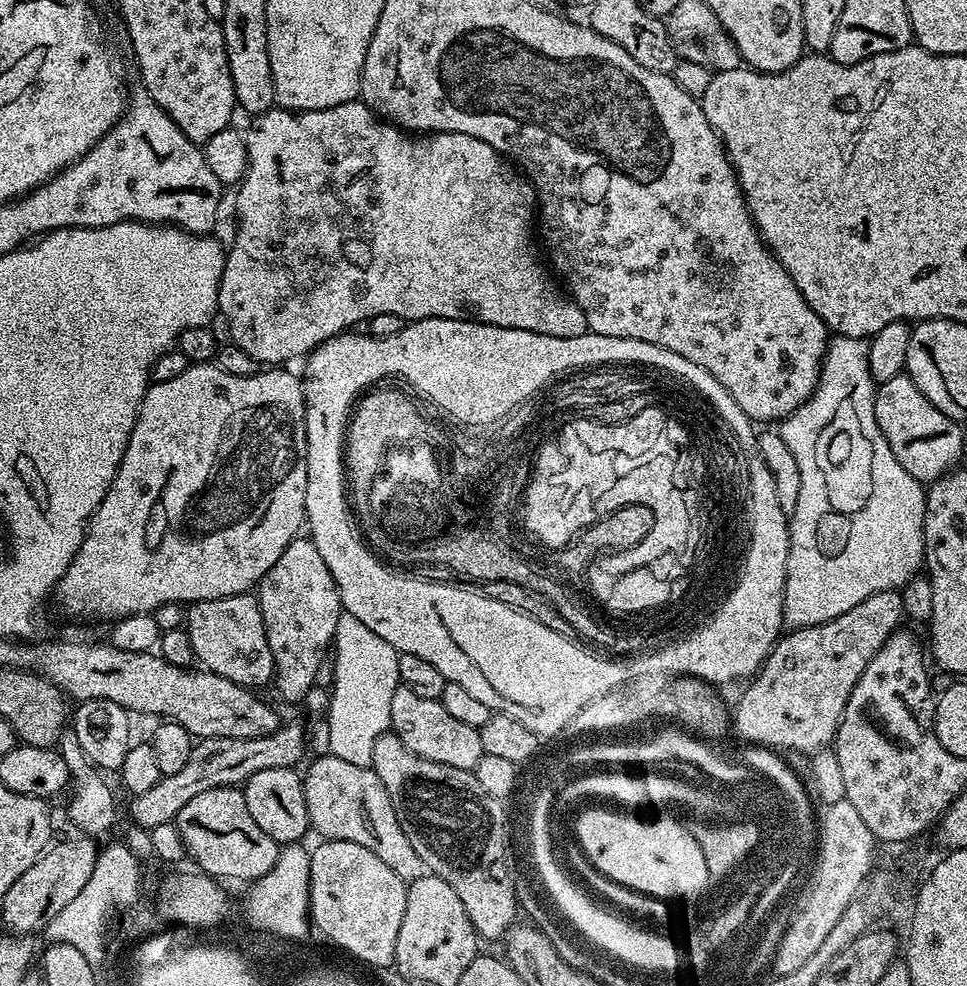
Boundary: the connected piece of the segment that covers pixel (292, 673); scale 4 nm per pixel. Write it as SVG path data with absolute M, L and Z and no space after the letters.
M310 538L292 540L290 546L282 550L282 558L260 579L258 599L276 667L274 689L282 699L299 705L318 684L316 675L324 664L324 655L328 656L333 647L335 626L342 611L334 578Z

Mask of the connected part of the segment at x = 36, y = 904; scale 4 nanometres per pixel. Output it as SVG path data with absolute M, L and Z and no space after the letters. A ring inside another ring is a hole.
M78 838L80 840L64 840L61 844L53 843L45 852L10 886L6 898L2 902L4 908L4 924L9 933L33 934L43 933L52 919L79 893L82 886L89 881L94 872L98 844L95 839Z

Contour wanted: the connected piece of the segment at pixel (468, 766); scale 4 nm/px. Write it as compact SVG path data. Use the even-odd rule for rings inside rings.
M400 686L391 699L390 718L391 731L402 738L406 750L422 758L430 758L430 762L442 762L442 766L454 766L458 770L471 772L484 756L480 729L457 722L439 700L421 698L419 694Z

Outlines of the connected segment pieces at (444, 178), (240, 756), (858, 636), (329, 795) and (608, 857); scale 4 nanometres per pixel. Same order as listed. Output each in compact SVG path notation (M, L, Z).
M359 99L313 112L289 112L286 108L273 106L253 120L256 121L252 129L246 132L248 169L238 185L240 193L236 196L236 241L232 248L230 244L224 257L222 282L218 290L218 312L221 317L228 319L231 343L250 354L250 358L254 358L261 366L284 366L287 360L307 357L322 342L363 325L374 318L374 314L398 314L398 318L405 322L426 318L472 320L476 324L499 328L530 330L550 338L578 338L589 332L586 314L582 314L571 295L553 279L542 259L534 235L534 217L538 212L536 189L486 142L470 134L457 132L409 134L405 129L377 116Z
M281 723L280 727L269 736L258 738L222 738L221 736L205 736L193 747L190 762L178 770L178 774L161 776L160 781L150 790L132 796L132 816L137 825L150 830L154 826L162 826L175 821L176 815L202 790L215 788L234 788L248 783L248 779L258 770L274 770L275 768L296 768L299 760L306 756L308 738L305 725Z
M889 590L870 594L870 598L858 602L854 610L846 610L846 614L838 614L838 618L830 622L818 626L793 628L787 634L781 635L773 644L760 671L747 685L749 688L741 694L740 701L734 704L735 735L740 735L752 744L765 744L768 748L785 748L788 752L815 754L827 749L835 741L840 719L846 710L846 702L858 678L862 678L862 670L870 666L870 658L874 658L874 654L882 650L882 646L891 638L893 632L901 627L900 620L904 619L900 592Z
M319 755L303 775L309 825L324 840L357 842L381 858L405 882L425 875L422 858L410 846L382 780L370 766L357 766L334 755Z
M590 812L580 822L580 839L584 848L591 853L592 859L617 881L624 881L635 891L658 894L660 899L671 901L672 896L691 898L700 890L708 887L707 862L700 844L691 831L683 828L676 820L639 820L639 815L608 815L605 812Z

